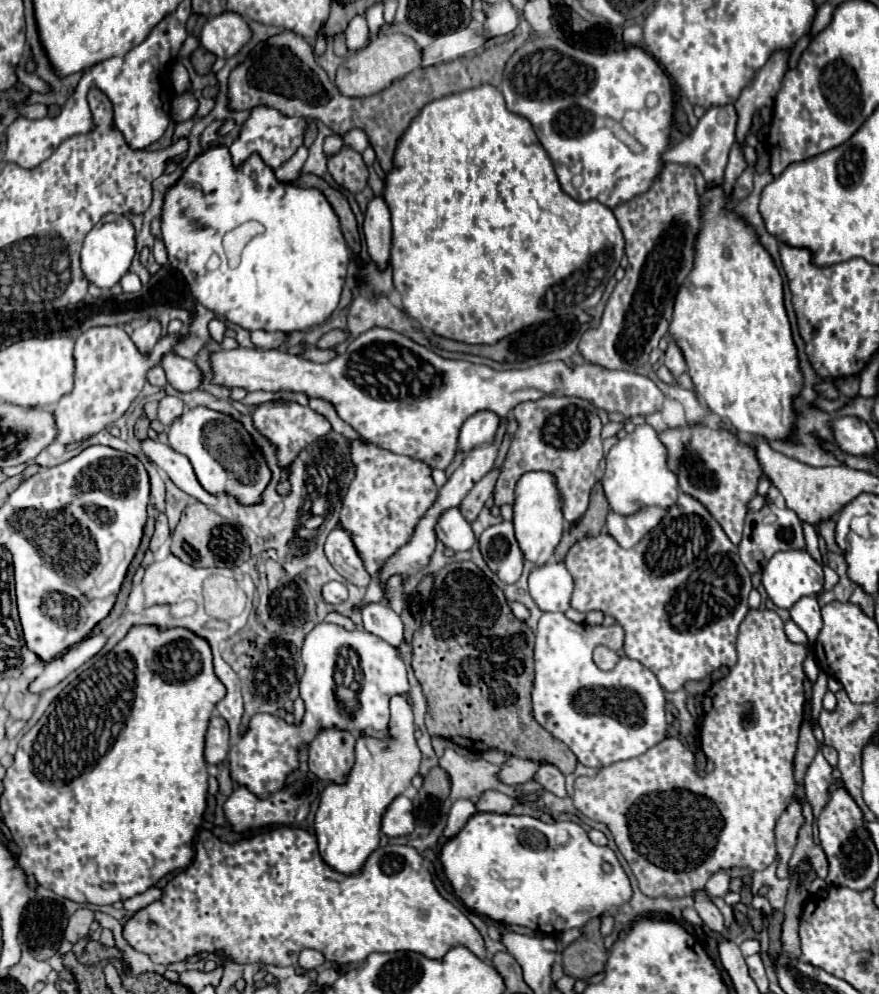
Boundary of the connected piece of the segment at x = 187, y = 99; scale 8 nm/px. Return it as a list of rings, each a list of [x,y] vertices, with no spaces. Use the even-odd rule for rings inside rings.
[[[191,92],[179,94],[173,100],[173,106],[171,106],[171,118],[175,122],[185,122],[185,120],[189,120],[189,118],[195,116],[197,106],[199,106],[199,102],[197,102],[197,98]]]

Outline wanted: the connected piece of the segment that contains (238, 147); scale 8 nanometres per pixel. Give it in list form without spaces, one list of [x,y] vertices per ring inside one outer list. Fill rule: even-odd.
[[[257,106],[251,110],[251,116],[247,118],[247,122],[243,124],[243,130],[239,134],[239,138],[231,144],[231,156],[233,156],[233,164],[235,166],[243,166],[243,162],[253,154],[259,152],[263,162],[267,166],[271,166],[273,170],[277,170],[283,162],[287,162],[295,150],[299,146],[303,146],[303,134],[305,134],[305,120],[303,118],[287,118],[281,112],[267,108],[267,106]]]

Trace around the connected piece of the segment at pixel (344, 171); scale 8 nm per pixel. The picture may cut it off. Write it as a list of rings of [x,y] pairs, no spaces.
[[[343,146],[337,154],[329,156],[327,168],[329,168],[329,174],[333,176],[333,180],[341,188],[345,188],[353,194],[361,192],[367,186],[367,176],[369,176],[367,166],[365,166],[361,154],[355,152],[351,146]]]

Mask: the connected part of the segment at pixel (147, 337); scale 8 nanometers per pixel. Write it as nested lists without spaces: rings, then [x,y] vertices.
[[[147,320],[143,326],[135,328],[131,340],[135,342],[137,350],[141,350],[143,354],[149,354],[157,344],[159,336],[161,336],[161,324],[157,320]]]

